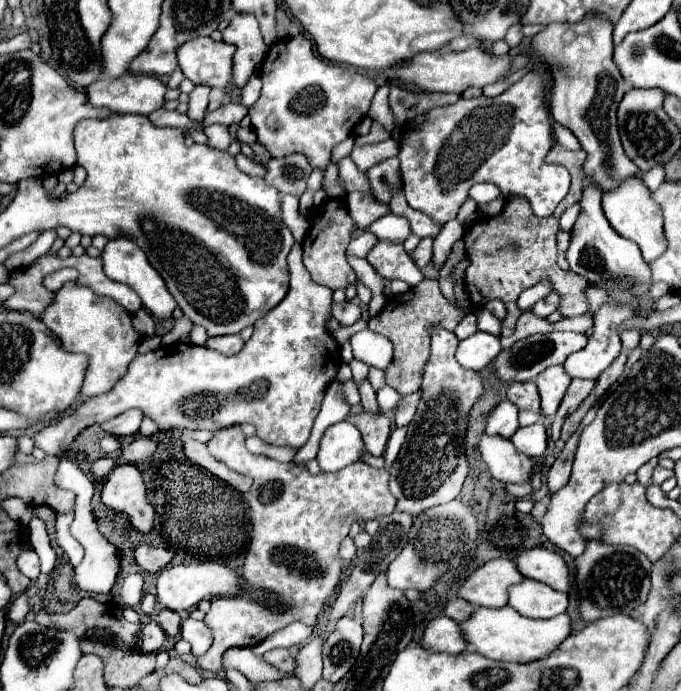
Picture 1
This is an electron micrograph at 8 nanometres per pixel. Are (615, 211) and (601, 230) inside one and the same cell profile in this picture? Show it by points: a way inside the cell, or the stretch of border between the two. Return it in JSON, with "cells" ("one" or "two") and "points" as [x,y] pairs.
{"cells":"two","points":[[602,192],[602,208],[611,227],[621,237],[634,241],[639,246],[643,259],[649,264]]}

